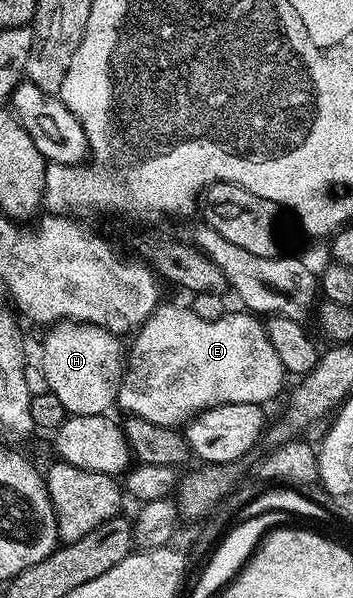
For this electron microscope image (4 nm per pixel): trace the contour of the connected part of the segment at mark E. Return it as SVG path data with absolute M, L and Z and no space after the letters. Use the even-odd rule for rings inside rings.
M159 304L158 309L149 319L141 325L133 334L130 347L128 345L128 356L125 358L125 373L122 376L122 382L119 385L117 408L123 409L123 414L139 417L140 419L148 419L148 423L156 423L157 425L169 425L171 427L181 426L198 413L202 413L205 409L212 407L220 407L221 405L231 405L232 403L252 403L253 405L265 406L266 401L270 401L282 389L282 380L288 377L286 369L280 363L280 355L276 355L276 347L272 347L272 339L268 339L266 334L266 326L253 312L228 311L220 319L200 319L200 315L194 313L193 308L182 305L166 305Z

